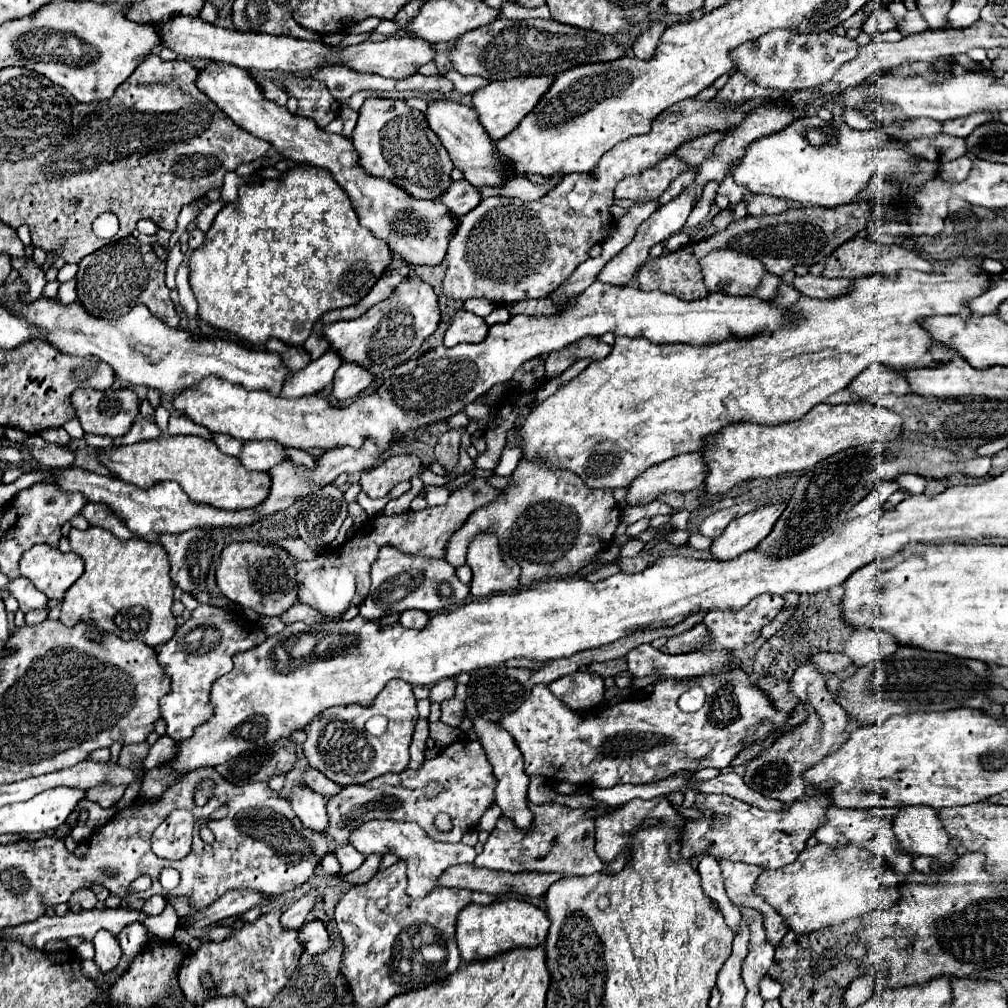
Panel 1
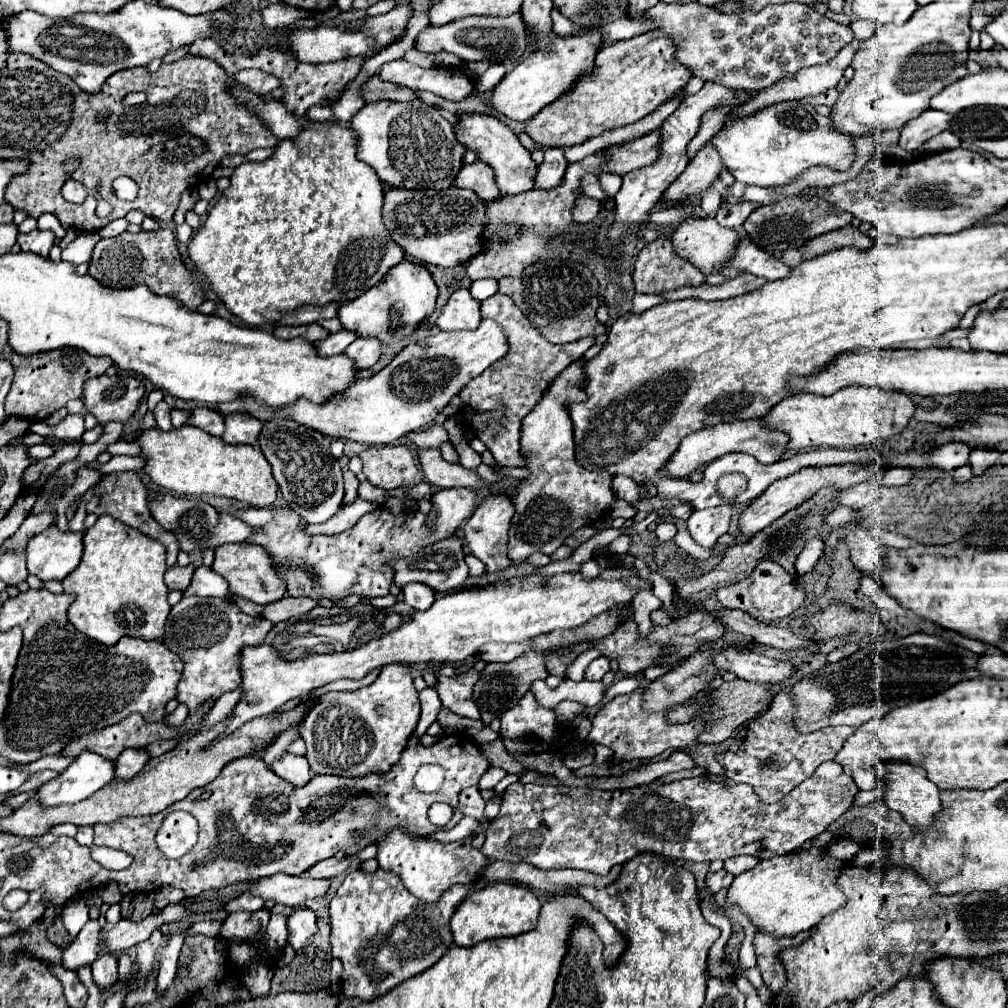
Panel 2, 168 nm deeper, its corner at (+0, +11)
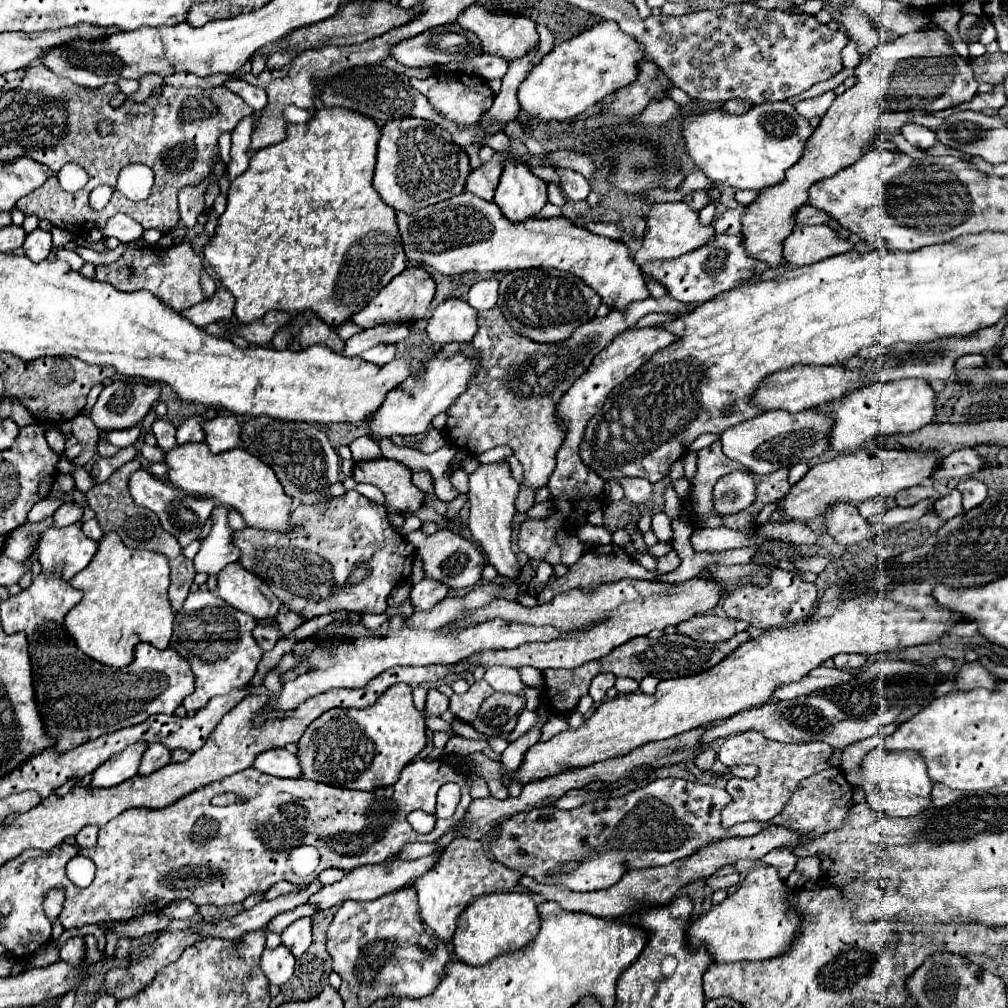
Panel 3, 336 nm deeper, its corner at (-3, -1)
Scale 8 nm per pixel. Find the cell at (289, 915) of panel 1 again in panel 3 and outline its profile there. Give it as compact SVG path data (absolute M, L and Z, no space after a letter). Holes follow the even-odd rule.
M281 944L275 950L265 950L261 956L261 970L265 972L269 984L281 986L293 976L295 968L295 958L293 954Z

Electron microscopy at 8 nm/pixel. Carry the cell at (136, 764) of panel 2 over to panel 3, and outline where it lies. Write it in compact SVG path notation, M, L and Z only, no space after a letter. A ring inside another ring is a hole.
M151 744L147 748L147 752L143 754L139 774L151 774L169 762L171 762L171 750L167 746L161 746L161 744Z

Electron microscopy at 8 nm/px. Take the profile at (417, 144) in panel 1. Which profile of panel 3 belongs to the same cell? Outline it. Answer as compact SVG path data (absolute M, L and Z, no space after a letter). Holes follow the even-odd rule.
M403 118L387 122L381 132L373 188L393 210L413 214L463 192L469 176L469 158L447 130L429 120Z

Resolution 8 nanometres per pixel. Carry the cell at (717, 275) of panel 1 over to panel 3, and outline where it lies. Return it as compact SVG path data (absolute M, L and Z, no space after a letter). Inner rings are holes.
M685 202L653 204L645 216L645 222L647 222L647 230L645 230L643 246L633 256L633 261L639 266L645 262L651 262L651 260L671 260L671 258L683 256L713 238L713 228L701 226L699 214L695 210L689 210L689 206Z

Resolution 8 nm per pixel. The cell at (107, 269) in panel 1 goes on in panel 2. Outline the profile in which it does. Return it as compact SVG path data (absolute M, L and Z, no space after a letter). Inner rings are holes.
M156 230L156 232L122 232L114 238L102 238L88 262L88 274L94 276L106 288L134 288L146 284L158 296L172 296L188 310L198 308L204 302L202 288L192 280L190 270L184 268L180 254L176 250L174 232Z

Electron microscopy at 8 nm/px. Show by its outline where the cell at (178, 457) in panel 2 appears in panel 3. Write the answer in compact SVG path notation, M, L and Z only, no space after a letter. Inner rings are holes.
M183 444L175 446L173 450L165 452L167 466L169 466L169 480L171 486L191 494L211 498L217 504L235 508L247 526L259 530L291 530L293 524L289 522L291 514L291 498L283 492L281 482L273 474L273 470L261 462L259 458L251 456L243 448L227 450L225 454L211 454L209 446L199 444Z

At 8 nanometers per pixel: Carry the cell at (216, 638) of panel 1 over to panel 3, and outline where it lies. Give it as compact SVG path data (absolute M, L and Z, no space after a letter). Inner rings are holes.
M195 590L187 596L183 608L175 614L171 636L171 648L191 664L195 674L195 692L183 702L187 712L197 712L201 706L207 706L213 696L227 694L251 682L263 656L263 650L251 636L255 624L257 622L249 614L235 610L223 598L215 596L215 592Z

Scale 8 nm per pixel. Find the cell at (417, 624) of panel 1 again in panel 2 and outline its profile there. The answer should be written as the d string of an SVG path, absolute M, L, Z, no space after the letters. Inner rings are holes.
M418 582L404 586L402 594L404 594L404 602L408 606L412 606L414 610L428 610L434 602L434 590L430 590L424 584L418 584Z

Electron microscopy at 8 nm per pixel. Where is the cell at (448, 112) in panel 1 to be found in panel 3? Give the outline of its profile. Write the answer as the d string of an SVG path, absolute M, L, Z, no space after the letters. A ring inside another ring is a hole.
M507 160L493 202L511 222L525 222L547 204L547 184L533 176L525 164Z

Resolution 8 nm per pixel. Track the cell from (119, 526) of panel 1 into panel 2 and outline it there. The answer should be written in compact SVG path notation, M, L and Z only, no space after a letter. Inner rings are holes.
M116 472L116 474L108 474L102 478L102 482L96 486L94 490L94 498L86 504L86 510L92 514L110 514L112 518L120 520L122 524L140 530L142 534L160 540L166 546L166 566L168 569L176 564L176 556L178 556L178 540L174 538L174 534L166 532L152 516L148 510L148 490L146 486L140 482L136 472Z

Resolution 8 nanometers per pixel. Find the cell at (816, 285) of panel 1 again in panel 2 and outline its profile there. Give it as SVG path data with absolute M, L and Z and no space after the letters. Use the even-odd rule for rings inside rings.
M742 238L736 250L736 256L728 262L728 268L722 274L726 278L734 278L734 274L738 274L740 270L750 272L754 276L762 276L766 280L780 280L780 278L786 278L786 274L792 274L790 266L774 258L770 252L758 248L748 238Z

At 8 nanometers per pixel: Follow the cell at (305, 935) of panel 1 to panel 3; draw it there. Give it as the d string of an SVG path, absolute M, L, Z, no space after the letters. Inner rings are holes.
M301 918L293 924L289 924L283 934L281 934L281 942L289 948L289 952L297 958L303 952L307 952L309 944L311 944L311 918Z

